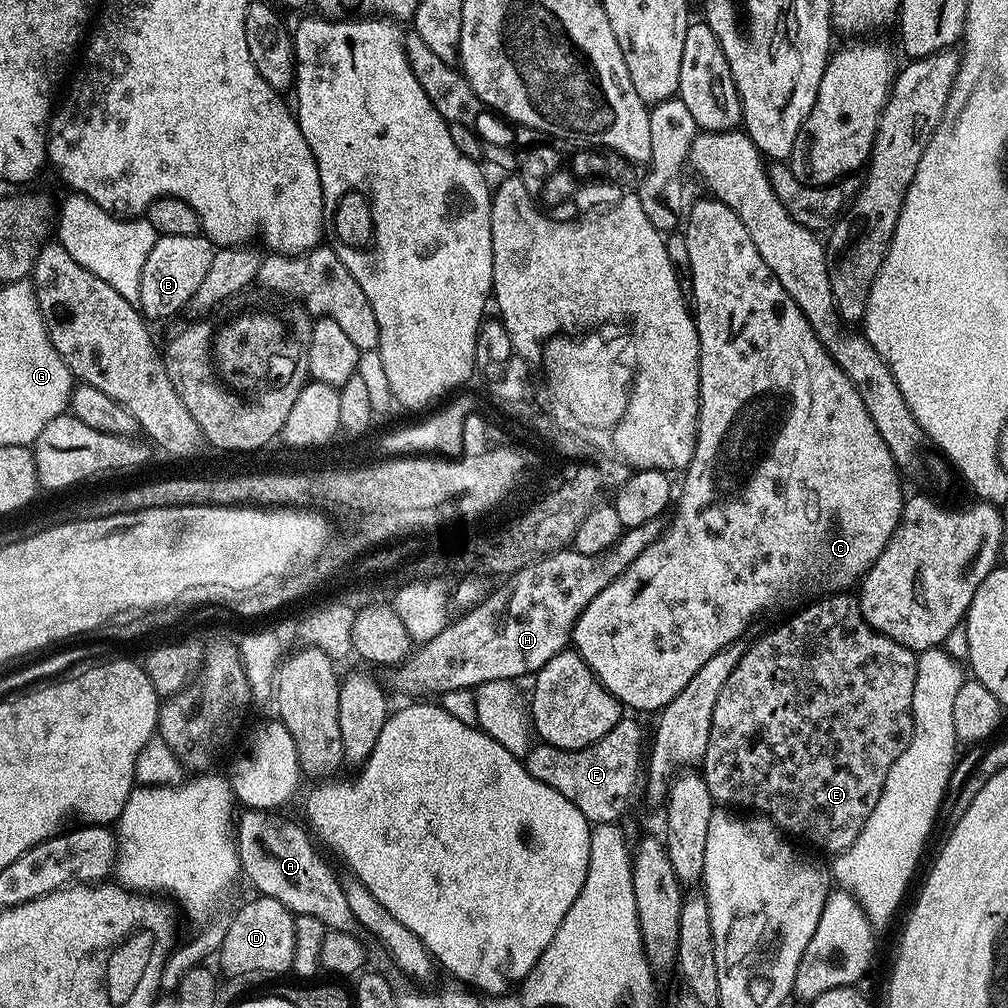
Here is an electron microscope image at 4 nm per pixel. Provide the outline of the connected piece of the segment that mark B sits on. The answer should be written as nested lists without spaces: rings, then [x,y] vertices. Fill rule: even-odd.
[[[157,235],[154,250],[142,266],[142,287],[139,288],[141,313],[149,321],[164,320],[175,312],[191,305],[198,286],[210,274],[210,262],[214,262],[217,249],[207,236],[161,236]],[[152,319],[152,320],[151,320]]]

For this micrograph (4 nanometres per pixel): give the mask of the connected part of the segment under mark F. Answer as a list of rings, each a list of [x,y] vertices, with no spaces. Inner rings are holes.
[[[622,718],[610,734],[577,752],[543,742],[533,743],[526,755],[526,767],[538,782],[558,790],[562,798],[570,798],[570,802],[574,802],[593,825],[611,824],[625,815],[628,799],[636,788],[636,775],[642,772],[640,728],[634,721]]]

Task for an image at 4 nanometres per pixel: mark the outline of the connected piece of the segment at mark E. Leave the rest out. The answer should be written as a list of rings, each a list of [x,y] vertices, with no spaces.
[[[828,594],[823,598],[816,598],[807,606],[801,607],[797,616],[789,618],[785,624],[777,626],[773,632],[765,634],[761,640],[756,640],[745,647],[742,658],[731,674],[726,678],[726,684],[718,694],[718,702],[714,702],[712,711],[712,725],[710,726],[710,738],[706,746],[702,775],[706,786],[710,790],[713,801],[724,806],[736,806],[741,804],[741,809],[755,810],[763,814],[783,830],[789,837],[801,836],[809,840],[816,848],[824,852],[839,854],[848,849],[862,834],[862,826],[866,818],[870,818],[870,810],[878,802],[878,798],[884,789],[886,774],[890,774],[890,766],[898,762],[898,754],[910,746],[912,737],[912,699],[914,698],[914,678],[916,677],[917,653],[911,652],[906,646],[886,638],[880,632],[875,632],[864,621],[864,615],[860,612],[860,602],[852,594]]]

